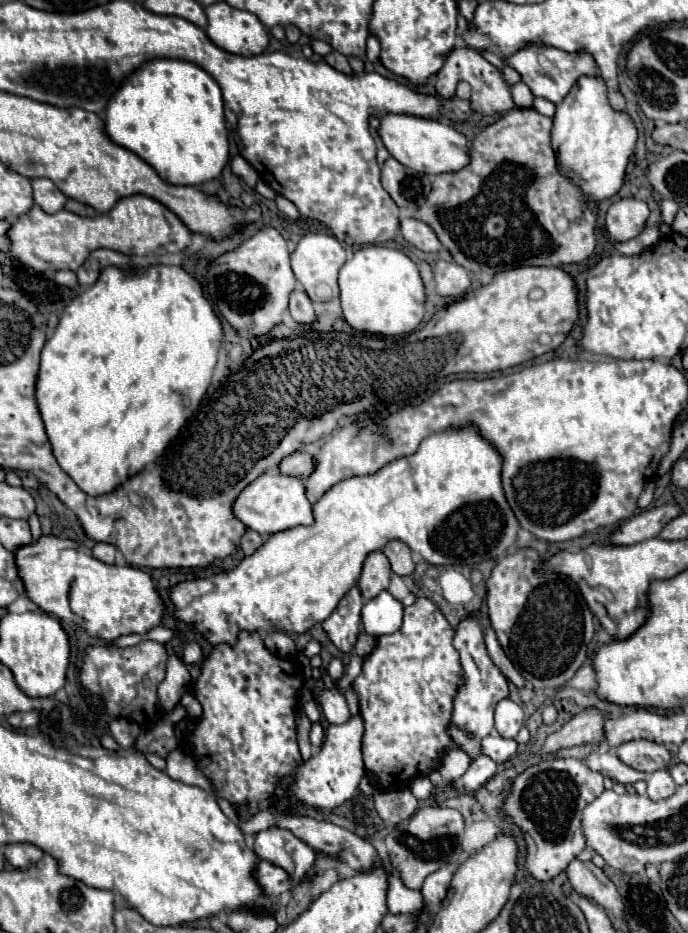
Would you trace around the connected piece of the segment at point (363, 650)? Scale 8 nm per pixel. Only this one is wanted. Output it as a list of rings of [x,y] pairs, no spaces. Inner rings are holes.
[[[360,625],[360,637],[356,639],[356,645],[354,645],[356,655],[360,655],[360,657],[368,657],[370,651],[374,649],[374,645],[376,645],[376,639],[374,639],[372,635],[364,633],[364,629],[362,629],[362,625]]]

